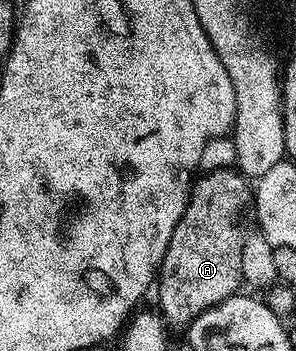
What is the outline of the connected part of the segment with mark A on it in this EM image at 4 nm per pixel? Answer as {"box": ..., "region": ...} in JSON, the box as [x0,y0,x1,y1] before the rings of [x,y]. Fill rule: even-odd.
{"box":[157,170,253,329],"region":[[[211,170],[194,181],[191,200],[185,206],[185,214],[181,214],[181,222],[177,222],[177,230],[173,230],[173,238],[169,238],[169,250],[165,250],[165,258],[159,267],[157,292],[159,288],[159,305],[157,311],[168,329],[190,328],[202,312],[217,306],[222,300],[236,295],[243,284],[241,274],[241,246],[245,235],[243,215],[248,215],[253,204],[253,188],[248,177],[235,170]]]}

